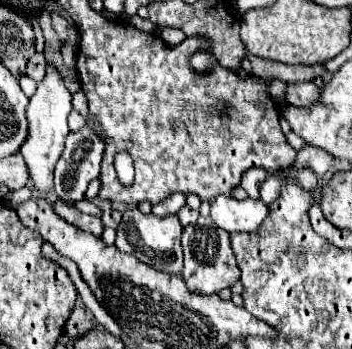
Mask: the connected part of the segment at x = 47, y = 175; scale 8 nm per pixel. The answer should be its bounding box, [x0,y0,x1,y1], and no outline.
[19,60,73,194]

